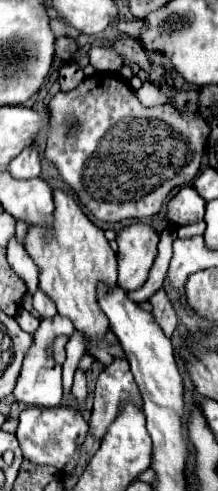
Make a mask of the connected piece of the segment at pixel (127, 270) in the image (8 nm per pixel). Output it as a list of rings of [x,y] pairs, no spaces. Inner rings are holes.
[[[150,225],[124,227],[116,237],[118,243],[118,285],[126,291],[140,289],[148,279],[150,267],[156,259],[158,233]]]

